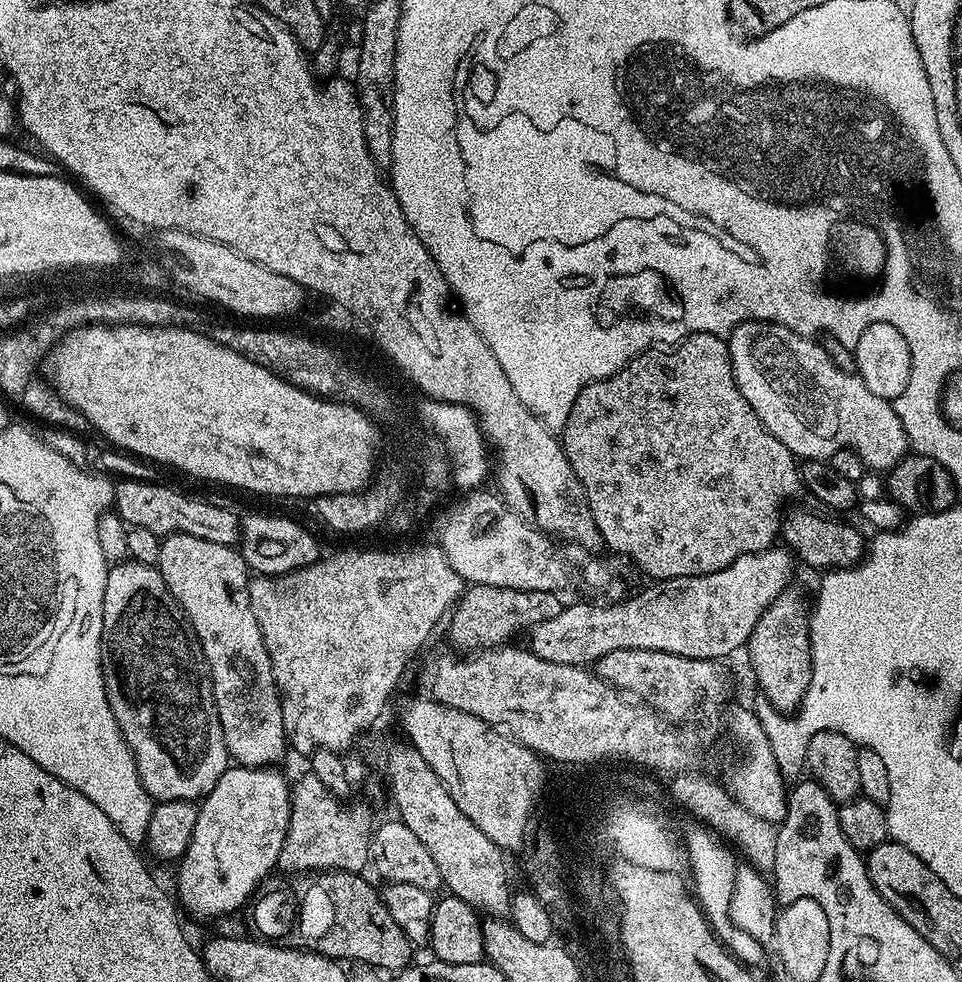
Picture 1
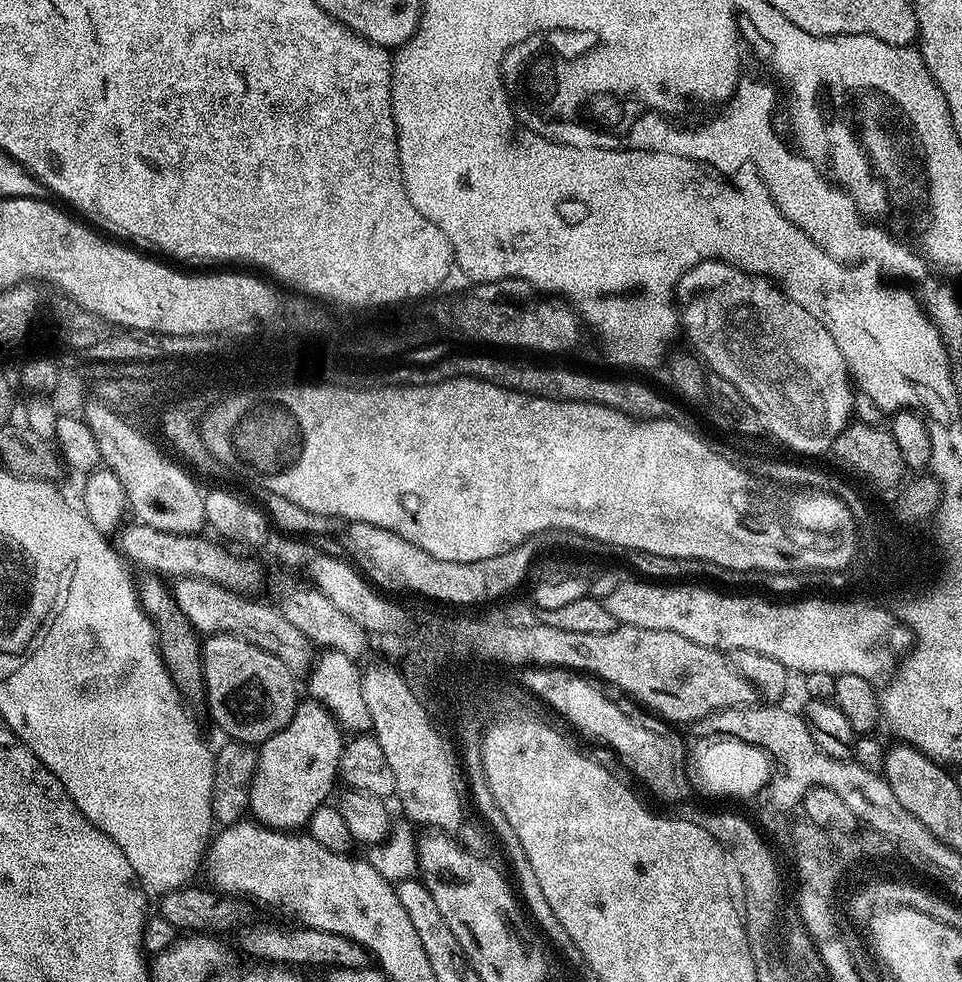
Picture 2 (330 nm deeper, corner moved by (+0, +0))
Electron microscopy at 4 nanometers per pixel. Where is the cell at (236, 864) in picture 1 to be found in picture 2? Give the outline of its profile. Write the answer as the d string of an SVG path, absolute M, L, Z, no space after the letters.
M301 699L289 724L259 745L256 773L248 795L251 819L281 832L303 829L314 810L325 807L327 800L324 799L338 784L345 743L342 729L332 713L314 699Z

